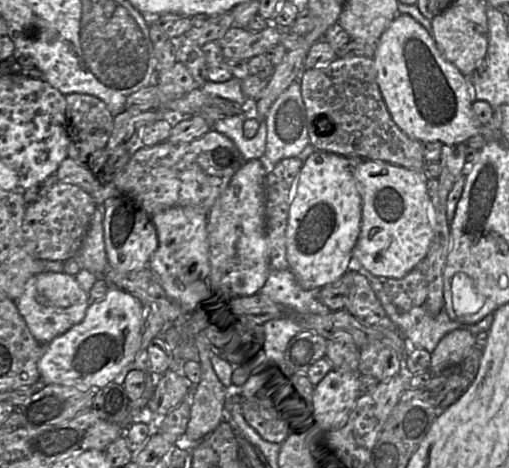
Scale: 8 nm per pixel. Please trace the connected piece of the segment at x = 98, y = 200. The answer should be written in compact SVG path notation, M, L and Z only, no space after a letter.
M211 129L201 138L189 143L165 141L141 147L108 183L101 183L87 164L70 158L61 162L55 175L59 182L83 189L99 207L103 207L109 199L128 196L147 214L154 216L174 206L194 206L210 210L245 162L243 155L230 138Z

